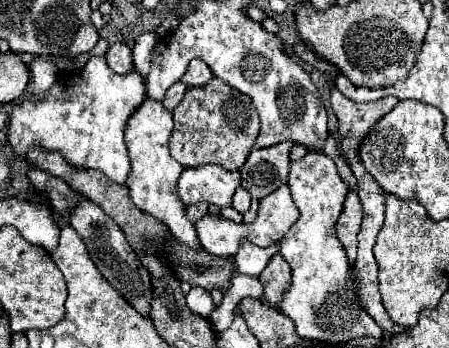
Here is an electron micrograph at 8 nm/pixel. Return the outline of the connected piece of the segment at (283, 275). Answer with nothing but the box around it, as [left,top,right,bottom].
[260,254,290,310]

